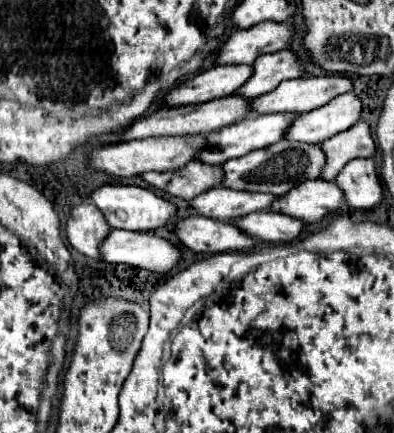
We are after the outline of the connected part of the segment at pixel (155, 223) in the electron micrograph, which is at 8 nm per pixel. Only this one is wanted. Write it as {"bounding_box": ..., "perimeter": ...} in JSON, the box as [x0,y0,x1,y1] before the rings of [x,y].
{"bounding_box":[90,184,176,230],"perimeter":[[[104,184],[90,194],[90,202],[104,214],[110,228],[126,228],[126,230],[156,230],[164,226],[174,214],[176,206],[156,196],[152,190],[138,186],[122,186],[122,184]]]}

